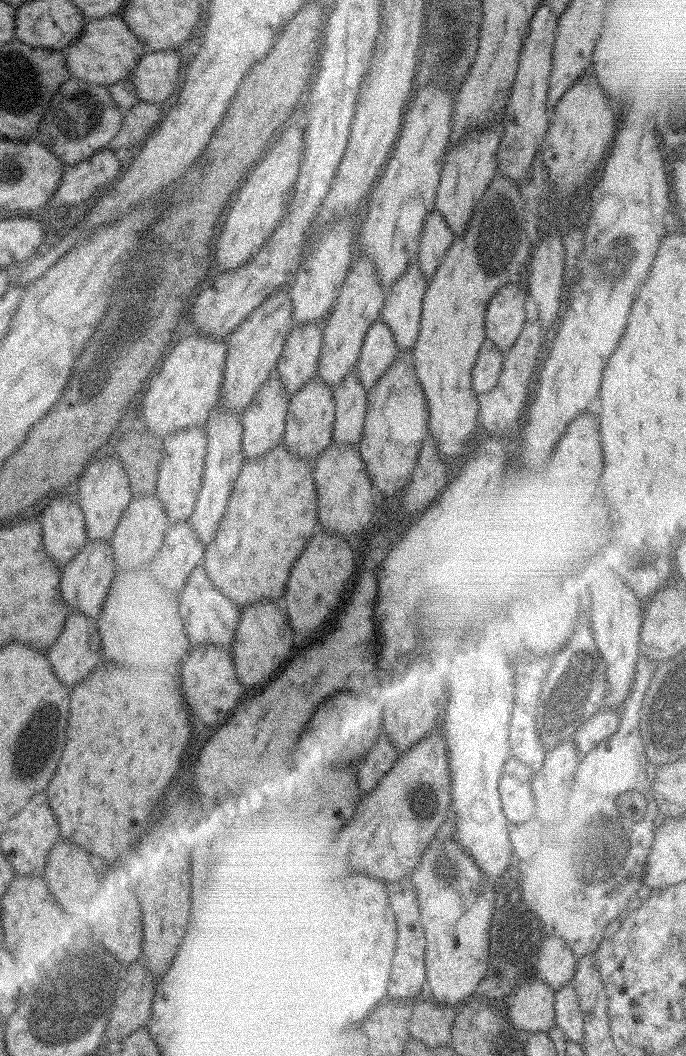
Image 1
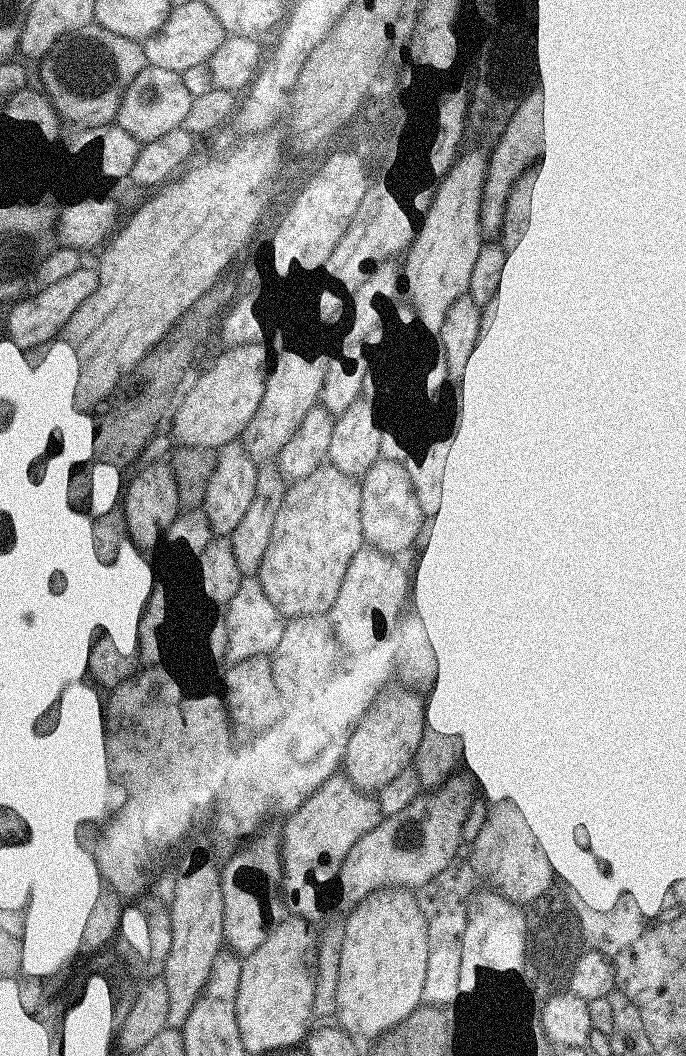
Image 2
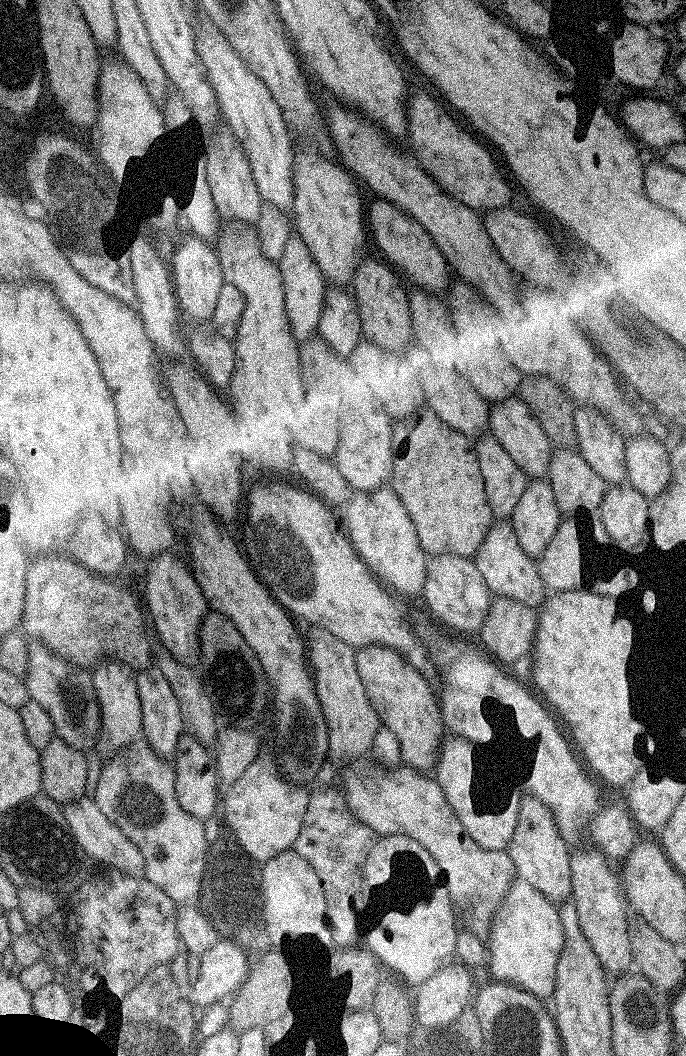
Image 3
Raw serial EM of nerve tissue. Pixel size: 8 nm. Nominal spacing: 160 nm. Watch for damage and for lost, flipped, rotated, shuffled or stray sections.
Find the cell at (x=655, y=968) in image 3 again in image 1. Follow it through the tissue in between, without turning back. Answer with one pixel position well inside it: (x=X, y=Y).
(x=133, y=1009)

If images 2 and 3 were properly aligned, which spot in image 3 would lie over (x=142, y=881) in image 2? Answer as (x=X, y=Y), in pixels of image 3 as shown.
(x=634, y=803)

